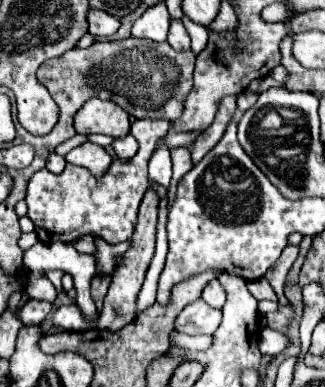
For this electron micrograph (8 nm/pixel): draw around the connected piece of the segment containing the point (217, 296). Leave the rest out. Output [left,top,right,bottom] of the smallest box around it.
[202,280,226,308]

